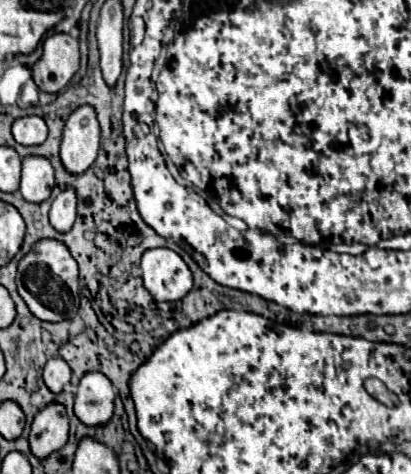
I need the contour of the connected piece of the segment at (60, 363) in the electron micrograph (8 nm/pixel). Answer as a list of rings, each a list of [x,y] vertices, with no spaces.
[[[51,357],[43,369],[43,379],[47,383],[47,387],[53,391],[53,393],[59,393],[63,391],[65,383],[69,383],[69,377],[71,377],[71,369],[67,365],[65,359],[61,357]]]

